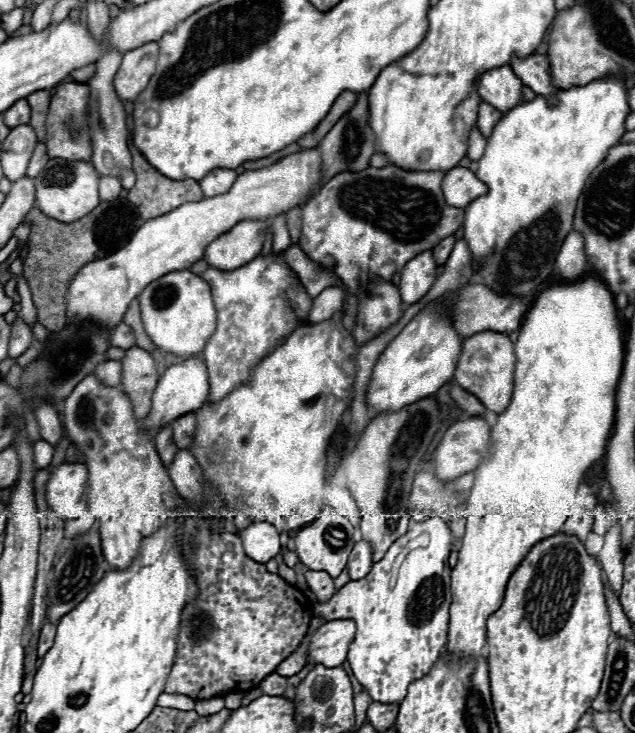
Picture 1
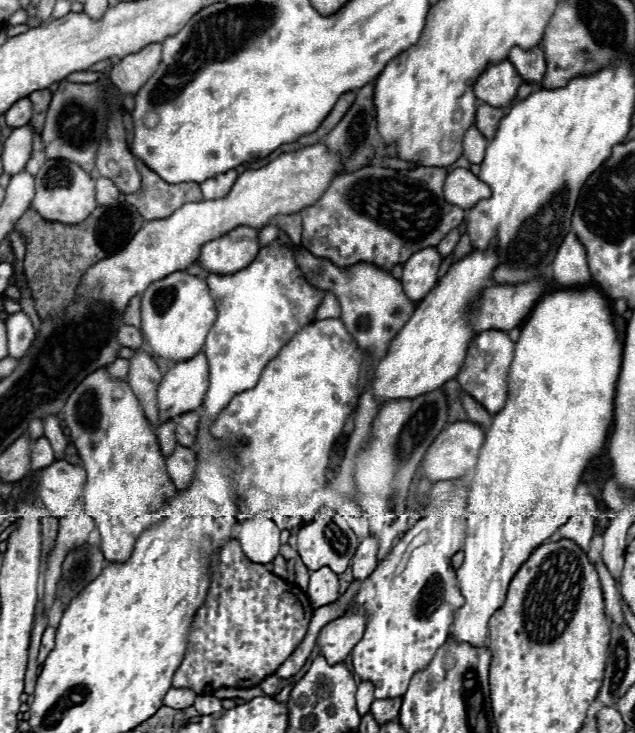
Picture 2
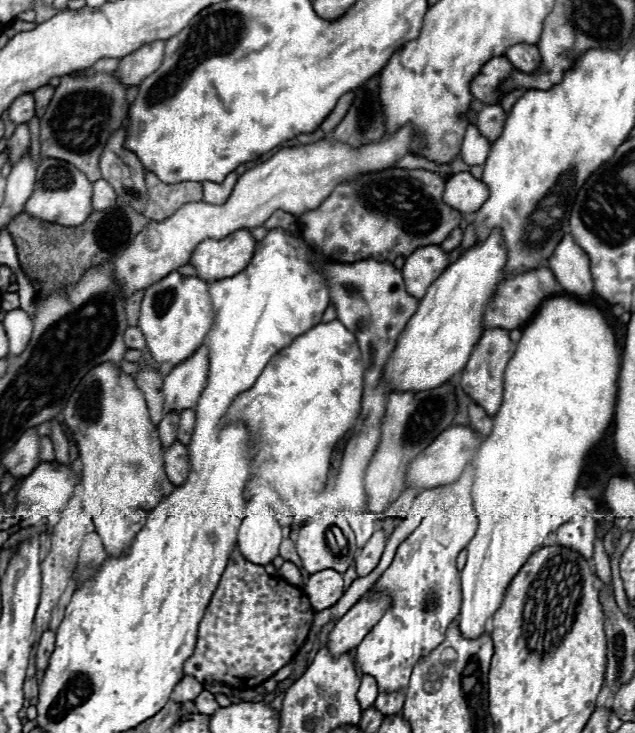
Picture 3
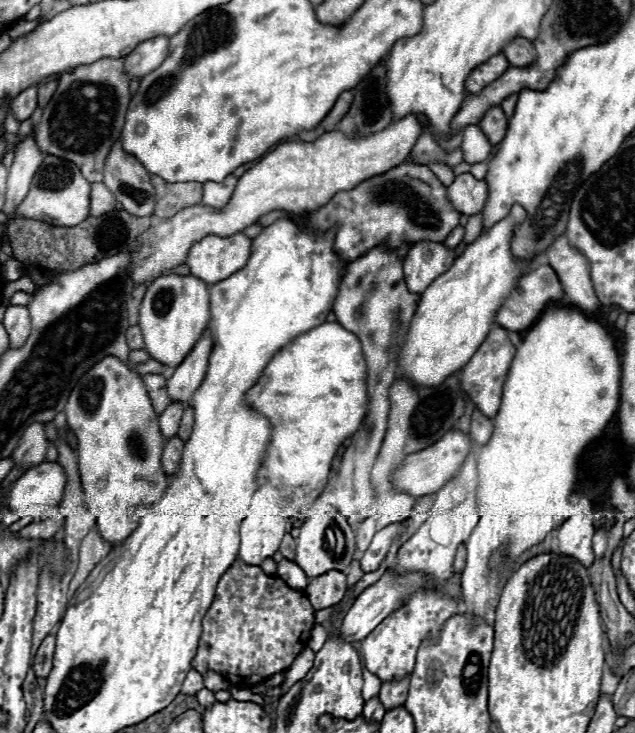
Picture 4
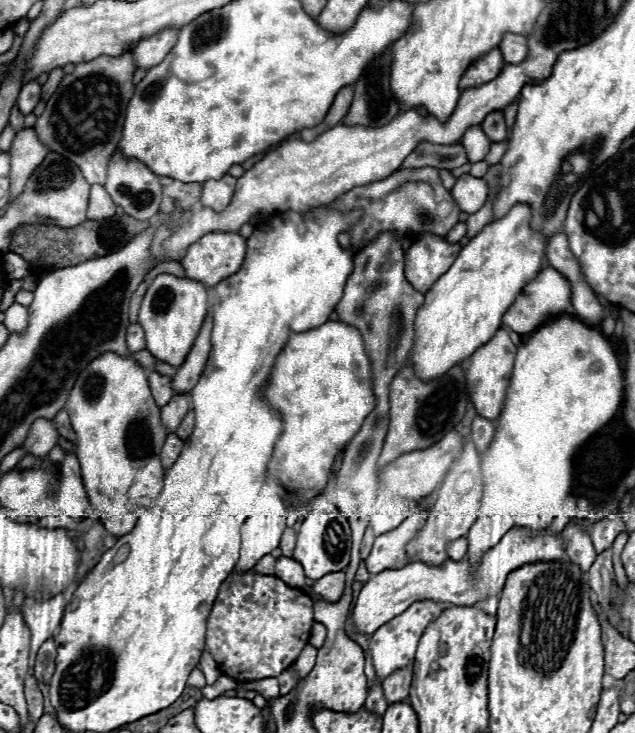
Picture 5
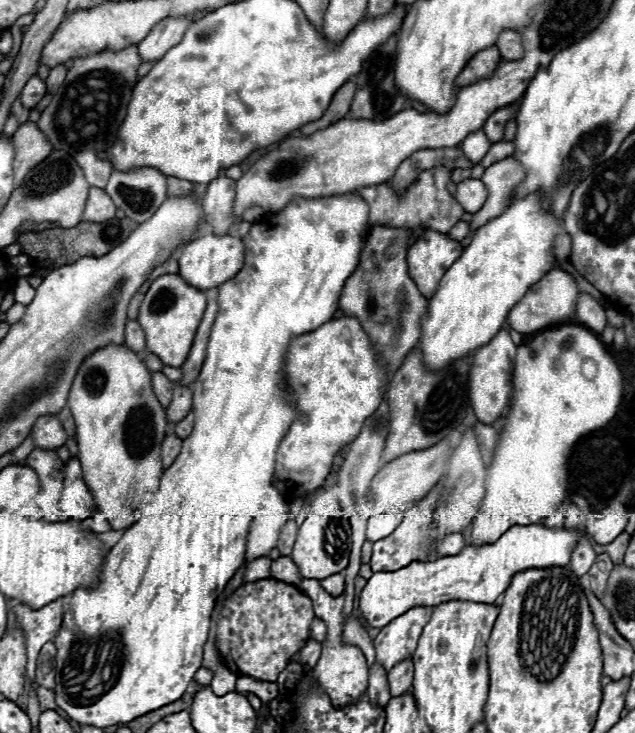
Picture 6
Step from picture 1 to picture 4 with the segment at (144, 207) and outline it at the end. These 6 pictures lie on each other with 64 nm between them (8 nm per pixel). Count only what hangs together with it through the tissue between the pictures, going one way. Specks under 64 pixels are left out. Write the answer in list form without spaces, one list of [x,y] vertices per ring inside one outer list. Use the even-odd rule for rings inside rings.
[[[152,176],[156,206],[152,216],[170,218],[186,206],[202,202],[202,184],[200,182],[164,182],[158,176]]]

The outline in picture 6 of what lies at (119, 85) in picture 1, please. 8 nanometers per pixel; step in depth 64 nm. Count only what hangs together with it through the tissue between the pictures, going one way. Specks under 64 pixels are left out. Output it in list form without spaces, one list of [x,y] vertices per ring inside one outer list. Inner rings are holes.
[[[168,18],[156,24],[152,32],[138,44],[138,54],[142,62],[158,62],[168,48],[176,46],[180,42],[180,36],[184,36],[184,28],[188,28],[190,20],[180,18]]]

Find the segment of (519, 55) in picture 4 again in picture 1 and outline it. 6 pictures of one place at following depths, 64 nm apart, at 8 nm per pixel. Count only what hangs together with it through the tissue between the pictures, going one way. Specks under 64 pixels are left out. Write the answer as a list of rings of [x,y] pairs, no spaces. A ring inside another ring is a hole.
[[[532,54],[524,60],[520,58],[512,58],[512,70],[516,72],[516,76],[530,86],[538,96],[544,96],[548,100],[548,104],[556,104],[556,92],[560,88],[556,88],[552,84],[552,76],[550,76],[550,64],[546,56],[540,54]]]

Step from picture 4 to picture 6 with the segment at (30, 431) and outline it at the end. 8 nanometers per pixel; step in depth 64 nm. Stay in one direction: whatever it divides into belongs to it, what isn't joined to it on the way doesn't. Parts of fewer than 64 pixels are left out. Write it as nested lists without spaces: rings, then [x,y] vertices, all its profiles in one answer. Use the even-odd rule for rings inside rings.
[[[40,416],[32,428],[34,448],[52,450],[66,442],[66,432],[58,422],[58,416]]]

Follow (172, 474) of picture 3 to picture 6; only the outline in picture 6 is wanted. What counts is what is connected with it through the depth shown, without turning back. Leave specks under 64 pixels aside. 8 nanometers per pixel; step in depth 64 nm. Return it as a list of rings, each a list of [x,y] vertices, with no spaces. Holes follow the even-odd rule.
[[[168,434],[162,442],[162,462],[164,462],[164,468],[168,468],[176,456],[180,454],[180,448],[182,448],[182,440],[176,436],[176,434]]]

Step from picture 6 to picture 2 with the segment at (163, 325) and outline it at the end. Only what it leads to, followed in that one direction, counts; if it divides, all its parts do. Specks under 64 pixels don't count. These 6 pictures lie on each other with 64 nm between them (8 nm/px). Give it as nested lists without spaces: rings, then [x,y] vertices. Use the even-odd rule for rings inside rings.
[[[172,272],[162,280],[152,282],[142,292],[142,334],[156,356],[170,358],[174,362],[188,360],[202,350],[210,328],[216,322],[216,306],[210,296],[206,280],[186,274]]]

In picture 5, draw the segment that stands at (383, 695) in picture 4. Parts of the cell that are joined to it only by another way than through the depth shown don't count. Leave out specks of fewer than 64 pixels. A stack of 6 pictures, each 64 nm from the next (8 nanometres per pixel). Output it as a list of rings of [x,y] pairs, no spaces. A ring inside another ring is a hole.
[[[402,668],[400,672],[394,672],[382,682],[382,692],[388,704],[402,702],[408,698],[410,690],[410,680],[412,680],[412,668]]]

